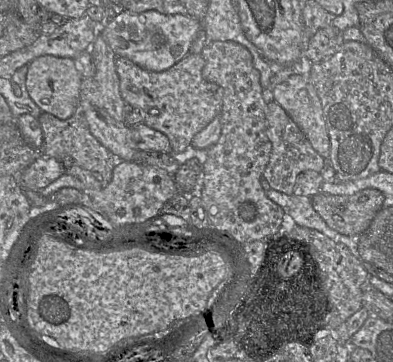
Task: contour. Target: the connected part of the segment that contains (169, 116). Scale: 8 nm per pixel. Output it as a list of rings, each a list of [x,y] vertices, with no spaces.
[[[188,53],[168,70],[153,72],[141,68],[127,58],[117,57],[116,71],[120,80],[120,93],[126,104],[142,110],[144,123],[164,133],[175,153],[191,144],[194,136],[221,114],[223,89],[204,80],[201,54]]]

